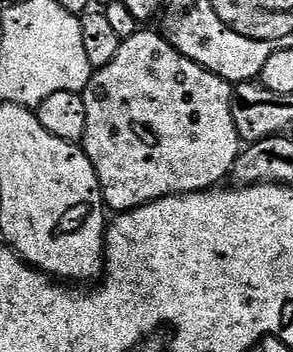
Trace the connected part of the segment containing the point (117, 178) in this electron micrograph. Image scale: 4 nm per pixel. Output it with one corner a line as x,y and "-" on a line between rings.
140,29
133,37
122,40
113,61
92,74
89,85
81,94
85,101
85,137
81,146
97,173
97,181
101,185
104,204
112,212
132,211
170,195
209,191
216,185
222,184
230,176
231,167
241,150
241,140
235,128
233,113
231,112
232,84
221,78
221,76
214,75
212,71
206,71
204,67
197,65
189,57
185,57
170,41
164,39
158,30
147,31
147,29

